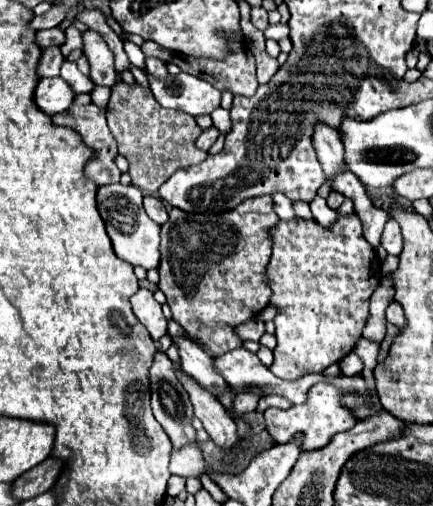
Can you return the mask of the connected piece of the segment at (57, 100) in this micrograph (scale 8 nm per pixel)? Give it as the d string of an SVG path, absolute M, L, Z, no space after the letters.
M50 77L50 79L40 79L36 87L36 105L40 111L46 115L56 115L60 111L66 111L76 93L72 91L70 83L66 83L62 77Z

